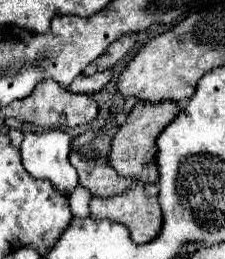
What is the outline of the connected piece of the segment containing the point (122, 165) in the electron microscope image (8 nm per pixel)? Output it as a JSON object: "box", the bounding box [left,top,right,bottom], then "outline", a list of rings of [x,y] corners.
{"box":[108,103,178,185],"outline":[[[136,103],[134,109],[130,111],[126,123],[116,131],[112,139],[112,151],[108,155],[108,163],[114,165],[116,173],[122,177],[130,177],[136,181],[142,181],[144,185],[156,183],[158,181],[158,171],[154,165],[154,141],[158,133],[178,115],[178,105],[176,103],[158,103],[158,105],[146,105],[146,103]]]}

